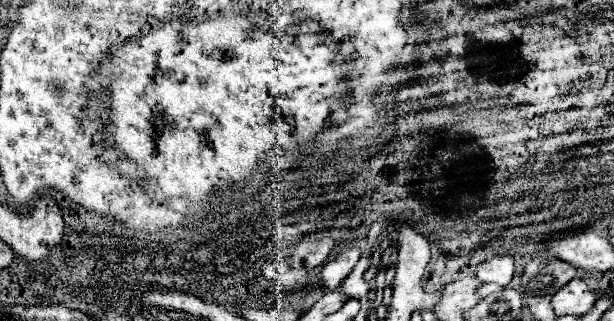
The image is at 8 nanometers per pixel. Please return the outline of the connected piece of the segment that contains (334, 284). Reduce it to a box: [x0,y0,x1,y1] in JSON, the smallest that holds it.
[321,248,359,292]

